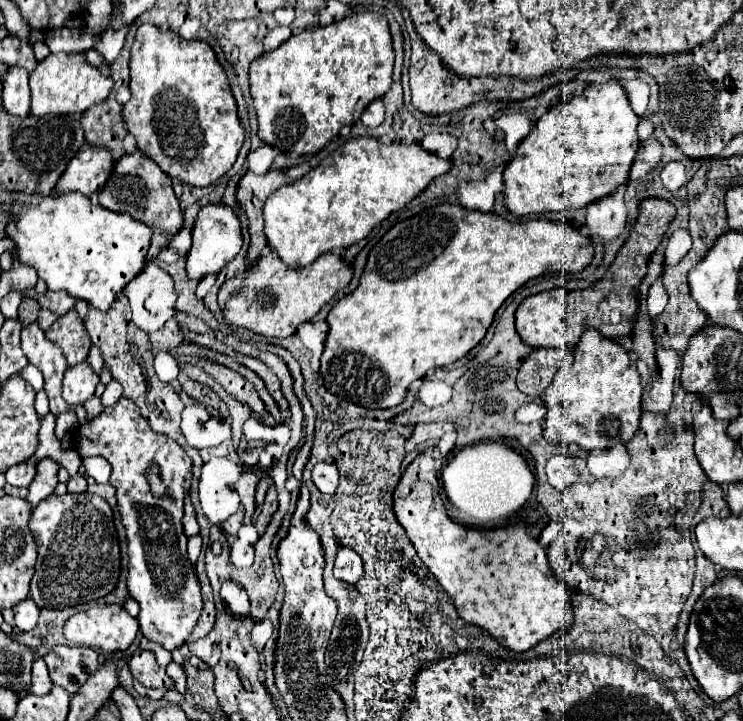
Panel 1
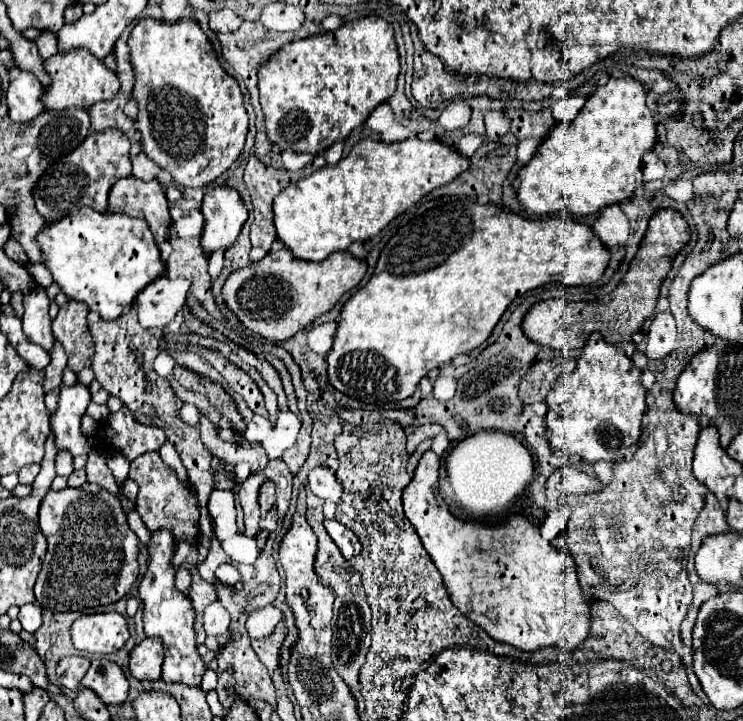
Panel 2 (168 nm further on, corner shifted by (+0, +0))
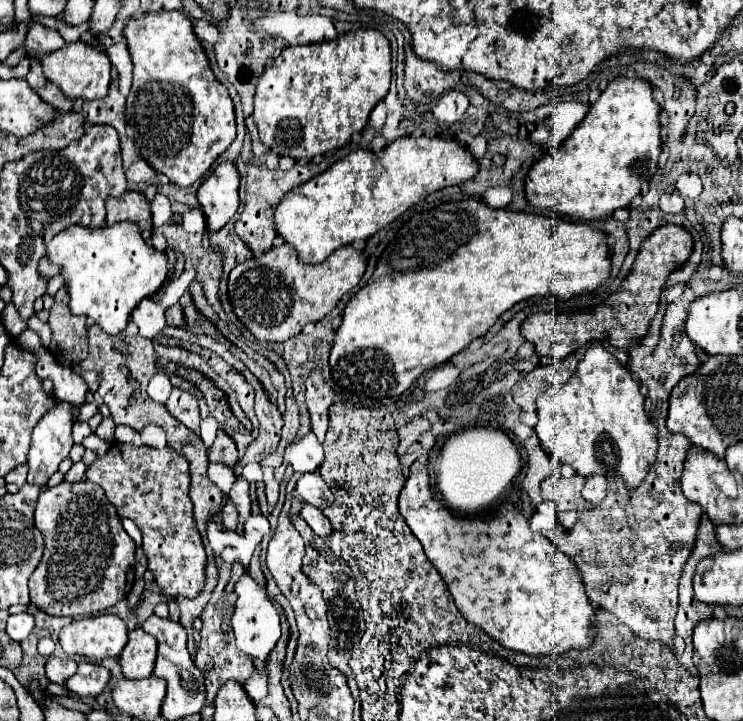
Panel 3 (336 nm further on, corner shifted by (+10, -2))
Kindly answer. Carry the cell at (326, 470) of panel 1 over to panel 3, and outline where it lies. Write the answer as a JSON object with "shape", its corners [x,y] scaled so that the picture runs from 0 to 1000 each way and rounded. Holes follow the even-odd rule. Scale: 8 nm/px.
{"shape":[[[409,656],[398,670],[398,681],[406,689],[406,695],[412,695],[428,706],[441,703],[450,695],[447,681],[441,678],[441,673],[433,667],[433,662],[428,656]]]}

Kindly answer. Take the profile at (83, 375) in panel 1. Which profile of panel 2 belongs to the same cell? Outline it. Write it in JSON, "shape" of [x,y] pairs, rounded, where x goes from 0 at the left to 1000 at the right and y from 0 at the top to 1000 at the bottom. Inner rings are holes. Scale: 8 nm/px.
{"shape":[[[102,531],[97,537],[81,537],[78,567],[67,578],[70,598],[75,603],[75,620],[92,623],[97,631],[118,631],[121,614],[108,598],[108,581],[121,559],[121,542],[116,534]]]}

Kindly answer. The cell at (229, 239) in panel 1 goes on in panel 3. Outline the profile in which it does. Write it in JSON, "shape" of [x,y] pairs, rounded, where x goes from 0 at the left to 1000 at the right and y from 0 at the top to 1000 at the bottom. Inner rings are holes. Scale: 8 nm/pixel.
{"shape":[[[315,223],[296,226],[266,262],[266,282],[277,298],[283,320],[301,315],[318,295],[323,243]]]}

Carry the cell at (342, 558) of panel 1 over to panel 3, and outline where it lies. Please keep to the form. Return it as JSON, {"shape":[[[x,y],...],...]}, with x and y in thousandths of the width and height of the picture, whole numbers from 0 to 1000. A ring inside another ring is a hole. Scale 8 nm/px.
{"shape":[[[406,698],[404,714],[406,714],[406,720],[417,728],[417,734],[420,734],[425,742],[436,745],[436,742],[444,739],[444,723],[436,717],[436,712],[433,712],[428,703],[420,703],[420,700],[415,700],[415,698]]]}

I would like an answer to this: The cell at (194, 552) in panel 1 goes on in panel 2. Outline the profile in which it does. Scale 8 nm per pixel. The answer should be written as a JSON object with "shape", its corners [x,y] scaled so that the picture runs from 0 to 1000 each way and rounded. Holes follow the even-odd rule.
{"shape":[[[245,784],[245,786],[240,786],[240,795],[237,795],[237,814],[240,814],[245,822],[253,822],[256,809],[258,809],[256,789],[250,789],[248,784]]]}

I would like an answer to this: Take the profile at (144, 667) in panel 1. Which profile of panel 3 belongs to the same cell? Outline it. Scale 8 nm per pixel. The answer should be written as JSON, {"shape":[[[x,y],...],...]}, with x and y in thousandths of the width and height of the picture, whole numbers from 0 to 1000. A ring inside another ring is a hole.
{"shape":[[[188,870],[175,875],[175,886],[159,911],[167,939],[191,942],[199,939],[210,917],[210,889],[205,881],[194,878]]]}

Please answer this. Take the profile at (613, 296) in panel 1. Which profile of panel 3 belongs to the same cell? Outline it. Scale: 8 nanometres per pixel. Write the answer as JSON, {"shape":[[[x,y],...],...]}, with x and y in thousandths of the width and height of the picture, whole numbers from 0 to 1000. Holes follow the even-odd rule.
{"shape":[[[891,312],[869,334],[853,362],[848,381],[837,390],[834,401],[822,408],[809,422],[790,430],[773,434],[748,434],[746,431],[713,437],[703,451],[703,465],[708,473],[719,476],[719,484],[727,495],[759,498],[775,484],[791,479],[794,473],[821,476],[832,484],[843,484],[851,473],[869,467],[872,454],[886,431],[886,417],[891,398],[904,376],[918,370],[934,345],[931,326],[915,312]]]}

